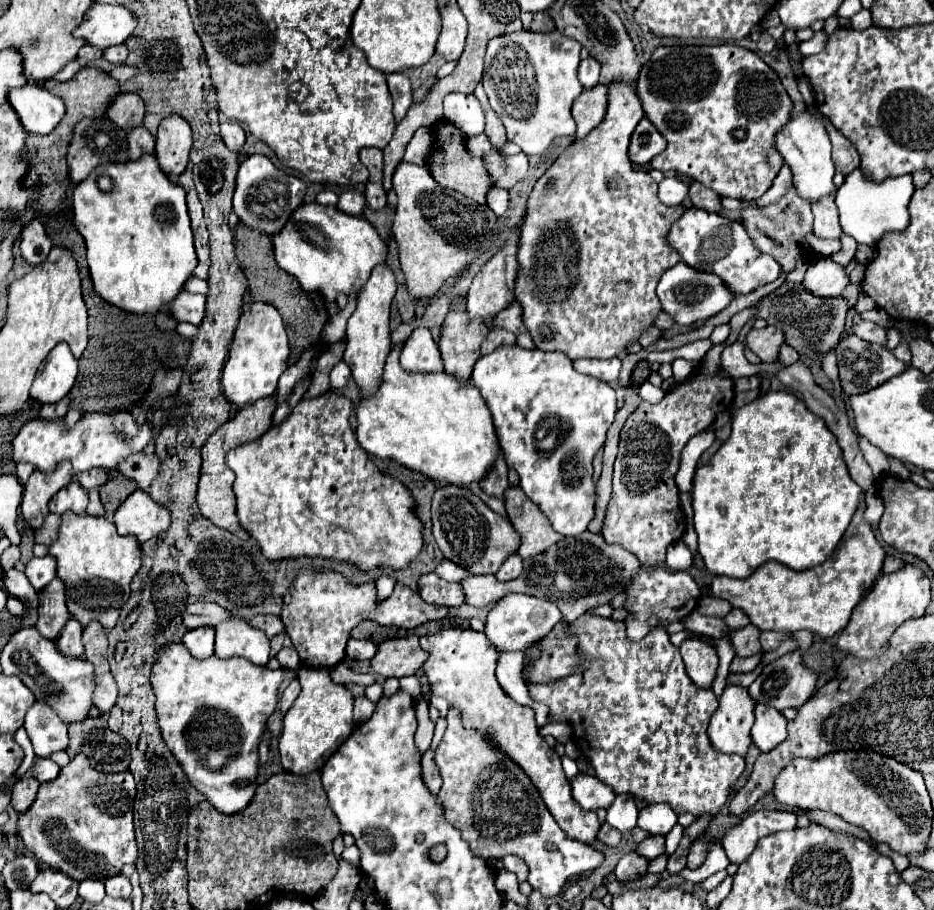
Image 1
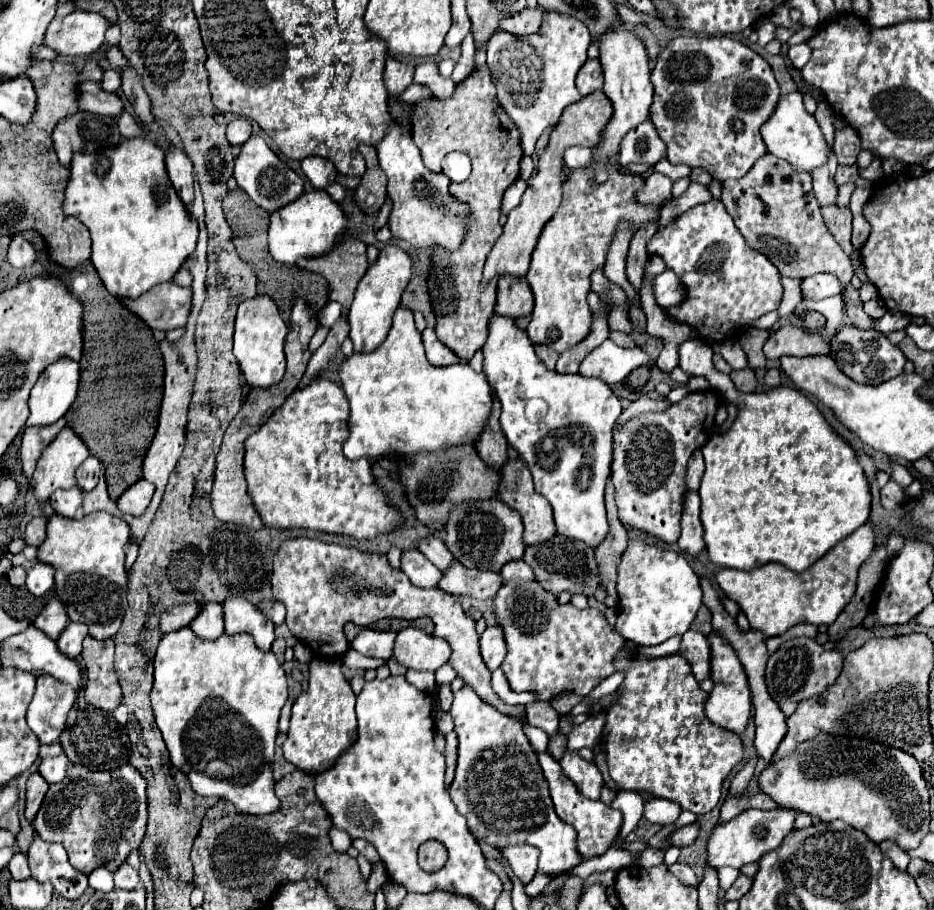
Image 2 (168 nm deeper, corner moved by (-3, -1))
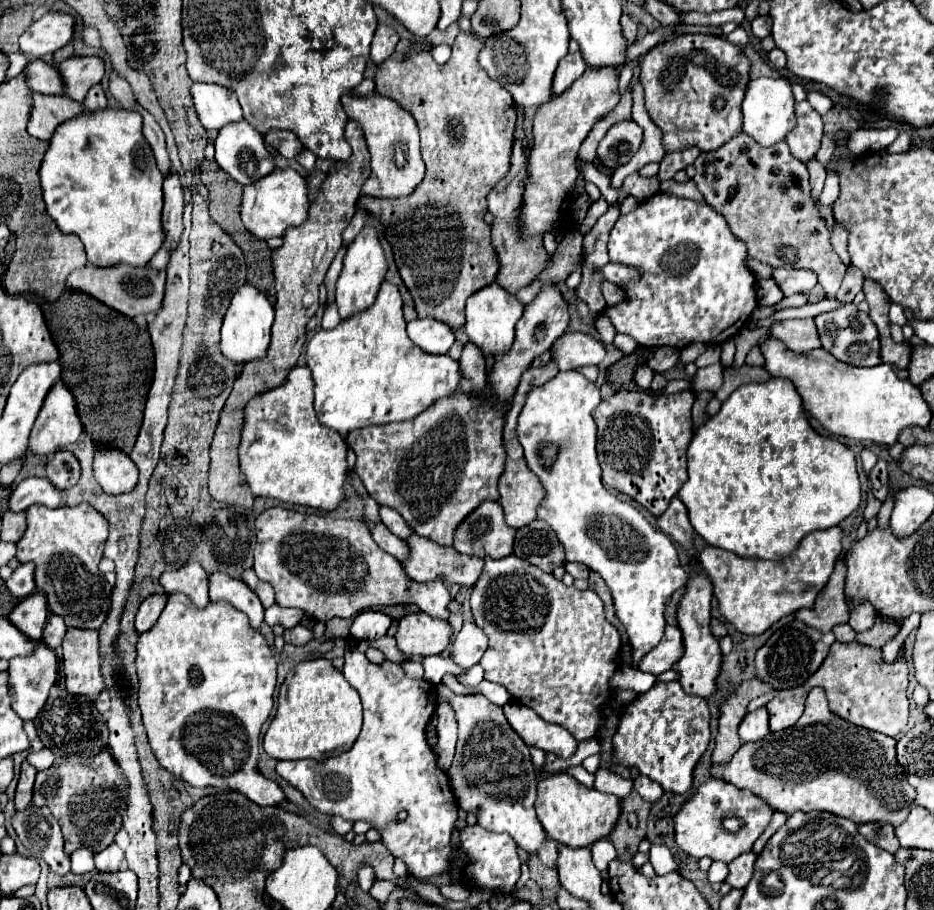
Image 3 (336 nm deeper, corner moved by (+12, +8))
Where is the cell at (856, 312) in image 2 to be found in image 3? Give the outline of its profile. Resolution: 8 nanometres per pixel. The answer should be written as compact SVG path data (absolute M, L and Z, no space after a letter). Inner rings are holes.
M741 131L719 149L699 153L693 165L697 171L693 177L697 189L725 217L731 233L747 245L749 257L771 267L809 269L817 273L827 297L837 295L845 265L833 251L829 231L815 209L809 171L791 155L785 141L761 147Z

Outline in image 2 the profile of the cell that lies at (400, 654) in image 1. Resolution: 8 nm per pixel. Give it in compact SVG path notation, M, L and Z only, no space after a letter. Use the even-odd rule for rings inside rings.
M404 628L398 632L392 658L408 670L438 670L450 656L448 642L442 638L424 634L418 628Z

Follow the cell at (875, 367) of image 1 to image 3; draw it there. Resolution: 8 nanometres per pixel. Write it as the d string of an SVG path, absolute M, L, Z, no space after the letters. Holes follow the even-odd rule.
M847 303L839 309L833 309L829 313L821 313L815 317L819 337L823 343L823 349L829 351L833 357L837 357L843 363L857 365L857 367L873 367L881 363L879 357L879 333L873 321L867 313L859 311L855 303Z

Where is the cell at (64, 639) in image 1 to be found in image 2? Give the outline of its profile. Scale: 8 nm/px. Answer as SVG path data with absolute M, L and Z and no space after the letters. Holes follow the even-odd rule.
M70 622L56 640L56 644L66 656L78 658L82 654L82 640L86 636L88 636L88 626L84 626L82 622Z

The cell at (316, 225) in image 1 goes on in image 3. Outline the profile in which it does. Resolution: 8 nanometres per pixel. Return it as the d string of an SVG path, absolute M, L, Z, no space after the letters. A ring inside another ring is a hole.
M273 169L267 177L245 185L241 197L241 221L259 239L281 237L287 227L301 225L307 217L307 185L295 169Z

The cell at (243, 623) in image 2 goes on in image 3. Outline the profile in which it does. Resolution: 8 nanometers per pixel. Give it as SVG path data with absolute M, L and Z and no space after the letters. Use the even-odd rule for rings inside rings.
M211 573L209 575L209 597L211 601L229 601L235 609L239 609L241 613L245 613L253 625L253 629L257 629L263 621L263 607L259 597L241 581L235 579L227 573Z

